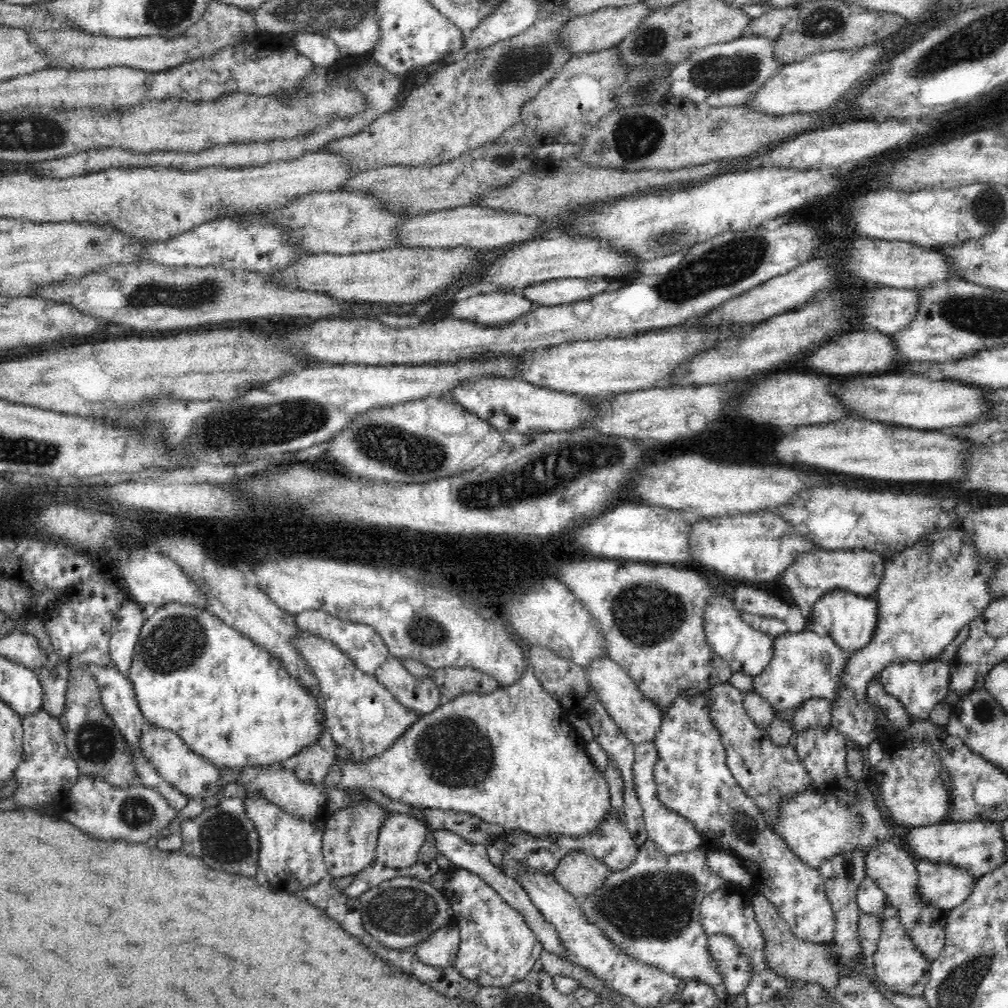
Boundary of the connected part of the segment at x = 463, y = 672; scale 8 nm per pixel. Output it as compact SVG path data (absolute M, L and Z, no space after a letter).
M468 665L438 668L433 678L448 700L462 693L488 694L502 686L490 673Z

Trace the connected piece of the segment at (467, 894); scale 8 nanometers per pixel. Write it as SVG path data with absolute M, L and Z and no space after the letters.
M458 867L447 875L443 890L452 901L456 913L454 925L458 926L461 934L455 969L484 986L507 987L510 983L524 980L541 958L543 946L519 910L512 908L478 871L464 867Z

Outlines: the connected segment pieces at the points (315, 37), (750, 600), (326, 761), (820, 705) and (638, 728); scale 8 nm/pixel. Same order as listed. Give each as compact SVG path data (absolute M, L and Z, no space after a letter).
M295 33L292 44L316 65L332 66L342 58L339 54L340 48L328 34Z
M740 585L732 595L740 610L761 617L774 617L784 620L789 605L764 590L758 590L751 585Z
M328 728L318 740L318 744L308 746L306 750L296 754L298 761L295 767L296 774L302 780L323 785L324 776L330 763L336 758L333 751L333 738Z
M822 698L808 700L793 712L789 721L795 735L806 730L826 730L832 727L831 701Z
M599 654L585 664L585 677L599 701L604 705L610 718L634 745L654 740L658 727L663 719L660 712L647 698L642 696L635 682L628 673L606 654Z

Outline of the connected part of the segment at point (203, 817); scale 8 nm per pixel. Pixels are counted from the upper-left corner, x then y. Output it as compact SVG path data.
M238 797L222 799L212 808L204 808L195 818L187 818L180 826L183 839L182 850L194 856L200 856L216 870L244 874L256 878L260 856L260 833L258 825L248 813L246 800Z

